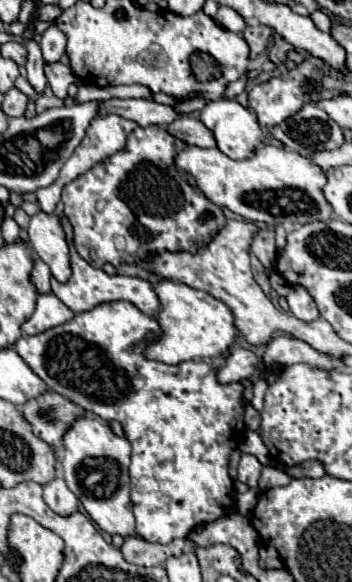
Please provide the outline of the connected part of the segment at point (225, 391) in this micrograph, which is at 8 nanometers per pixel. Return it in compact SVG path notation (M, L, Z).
M114 301L114 303L102 303L98 307L94 307L92 311L84 311L84 313L76 313L74 319L70 319L64 325L58 325L54 329L48 329L46 333L40 335L24 335L22 339L18 339L16 343L16 353L24 359L24 363L56 393L60 393L62 397L70 399L72 403L76 403L78 407L82 407L84 411L90 411L106 421L120 421L124 431L126 431L126 439L132 445L132 461L130 461L130 479L132 479L132 511L136 517L136 535L140 535L142 539L146 539L148 543L170 543L172 539L178 537L188 537L188 533L204 523L216 521L222 515L226 515L228 511L232 511L234 505L234 487L232 487L232 479L228 475L228 457L230 453L238 447L238 441L244 437L246 433L246 425L244 425L244 399L242 399L242 383L218 383L216 373L218 369L226 363L228 353L222 353L210 361L182 361L178 365L166 365L160 361L150 361L144 357L144 349L150 343L150 335L158 337L162 333L158 321L150 315L144 315L134 303L128 301Z

